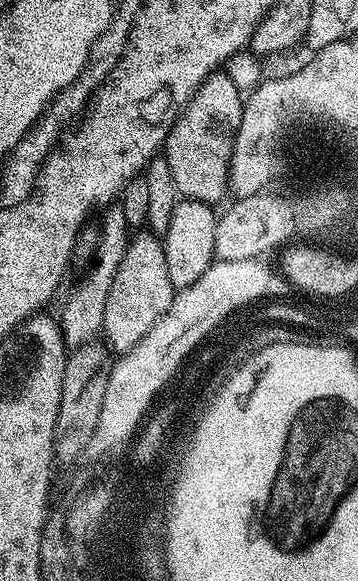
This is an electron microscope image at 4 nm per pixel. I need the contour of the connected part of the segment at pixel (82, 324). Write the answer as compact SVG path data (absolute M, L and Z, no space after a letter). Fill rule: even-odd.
M114 204L104 211L105 219L99 222L100 238L97 253L92 259L90 269L77 282L77 287L69 294L65 307L59 313L61 335L66 347L76 348L94 341L102 333L103 312L107 308L107 292L111 292L111 280L115 280L115 272L119 260L123 260L123 252L131 237L131 227L127 224L127 216L123 216L123 208Z

